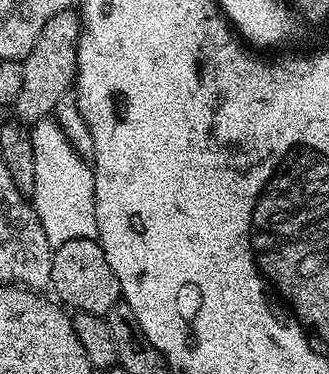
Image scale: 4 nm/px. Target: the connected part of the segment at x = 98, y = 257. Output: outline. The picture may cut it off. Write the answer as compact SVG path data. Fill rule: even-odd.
M96 239L66 241L66 245L53 250L50 287L56 290L55 298L73 312L107 316L109 309L122 299L118 277L114 277L114 269L110 269L110 261L106 261L106 253Z

